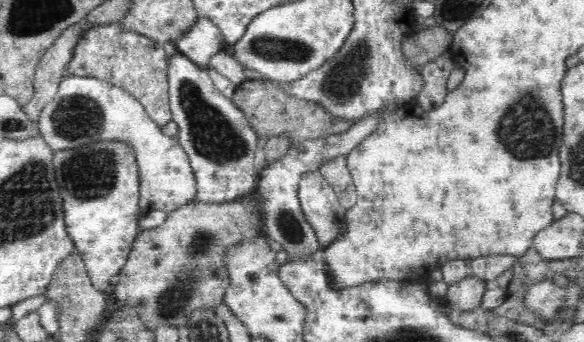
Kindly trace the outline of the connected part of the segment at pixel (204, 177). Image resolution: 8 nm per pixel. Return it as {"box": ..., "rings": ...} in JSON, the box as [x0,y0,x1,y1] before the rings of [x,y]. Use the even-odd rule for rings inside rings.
{"box":[167,50,258,203],"rings":[[[178,50],[167,59],[167,77],[169,78],[171,120],[178,125],[178,142],[189,157],[195,174],[197,188],[195,200],[206,203],[225,203],[236,201],[239,197],[252,193],[257,186],[254,158],[258,148],[258,133],[250,127],[242,110],[231,102],[230,97],[223,96],[220,90],[216,89],[207,67],[194,63]]]}

